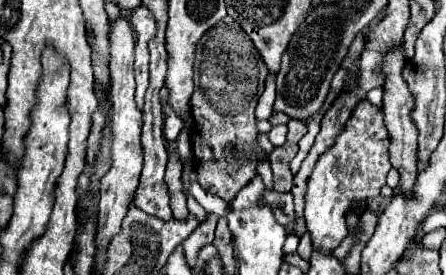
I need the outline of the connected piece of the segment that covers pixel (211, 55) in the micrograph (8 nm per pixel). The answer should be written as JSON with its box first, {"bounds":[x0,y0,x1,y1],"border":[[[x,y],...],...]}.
{"bounds":[191,18,267,202],"border":[[[223,18],[217,22],[197,44],[195,52],[195,92],[191,98],[191,114],[193,114],[193,126],[191,130],[191,142],[195,142],[193,148],[193,166],[197,160],[197,182],[201,188],[213,196],[219,196],[226,202],[232,201],[237,193],[250,181],[253,173],[245,177],[245,172],[257,172],[259,162],[263,162],[267,156],[257,144],[257,120],[255,120],[255,106],[259,96],[265,88],[265,76],[261,74],[265,70],[263,60],[259,60],[259,52],[255,52],[249,36],[243,32],[243,28],[231,18]]]}

